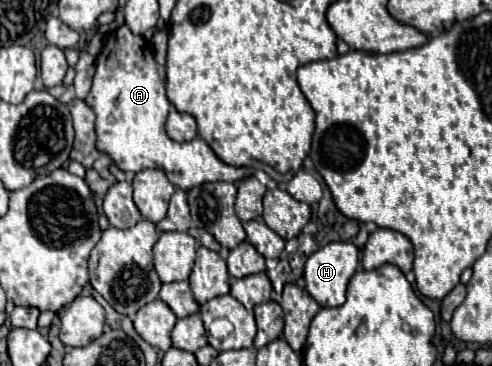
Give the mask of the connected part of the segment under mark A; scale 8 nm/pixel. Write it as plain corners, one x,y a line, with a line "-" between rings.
128,25
104,37
104,47
96,57
94,83
84,101
96,113
96,147
108,153
122,171
138,173
150,167
162,169
168,181
184,191
206,181
240,181
246,177
246,169
236,169
220,161
204,139
198,137
178,143
168,137
164,125
170,101
164,81
160,81
152,47
142,35
134,35

